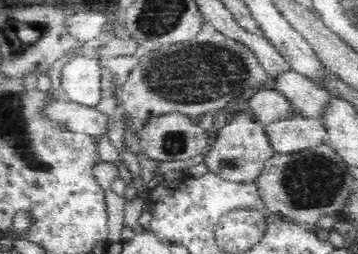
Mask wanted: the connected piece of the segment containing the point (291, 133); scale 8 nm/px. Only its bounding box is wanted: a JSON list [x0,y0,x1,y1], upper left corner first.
[265,113,329,154]

